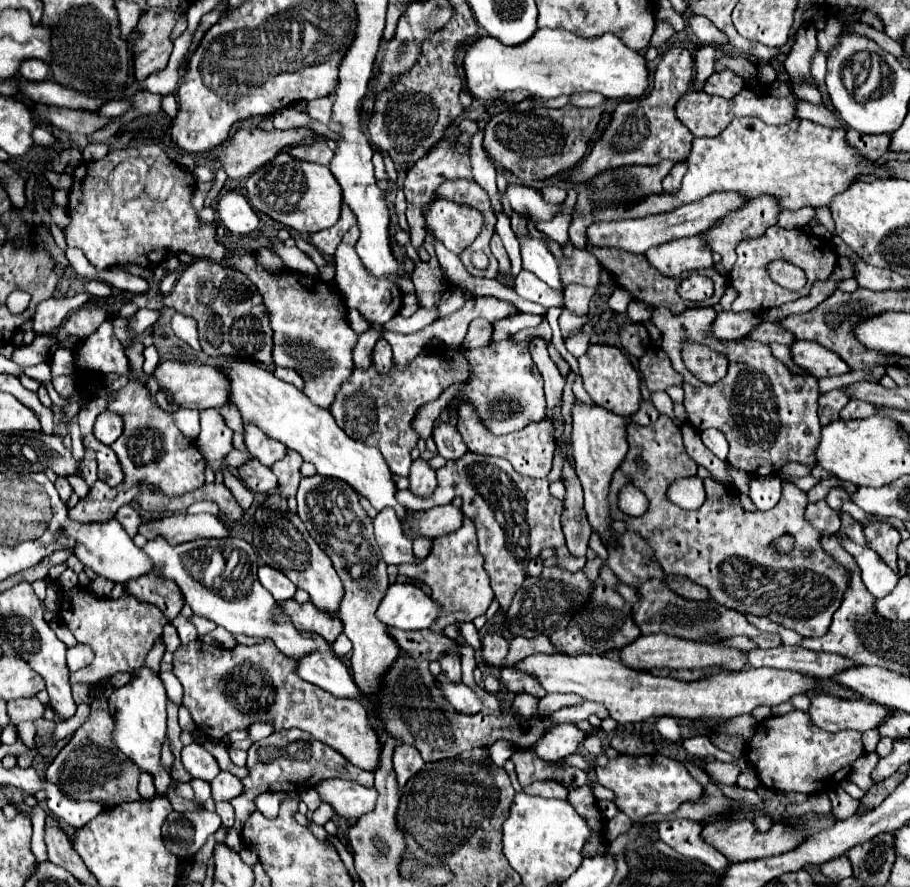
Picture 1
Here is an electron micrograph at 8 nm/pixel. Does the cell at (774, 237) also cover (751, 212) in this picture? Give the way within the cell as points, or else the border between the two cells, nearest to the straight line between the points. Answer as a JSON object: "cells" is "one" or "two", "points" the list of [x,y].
{"cells":"two","points":[[728,277],[736,263],[736,247],[738,243],[744,239],[759,237],[765,233],[768,227],[777,225]]}

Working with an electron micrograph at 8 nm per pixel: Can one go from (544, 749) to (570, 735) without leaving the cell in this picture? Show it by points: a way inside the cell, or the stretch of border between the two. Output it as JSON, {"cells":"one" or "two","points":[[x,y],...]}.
{"cells":"one","points":[[552,747]]}

